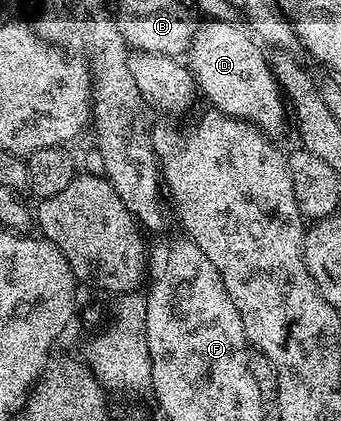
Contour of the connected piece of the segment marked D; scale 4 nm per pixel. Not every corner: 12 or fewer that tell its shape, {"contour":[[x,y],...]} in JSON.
{"contour":[[234,22],[195,29],[188,65],[213,109],[267,132],[288,103]]}

